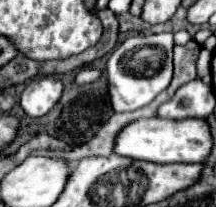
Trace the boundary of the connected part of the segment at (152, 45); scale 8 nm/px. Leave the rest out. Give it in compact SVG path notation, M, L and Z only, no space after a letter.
M173 33L129 37L125 43L113 49L105 75L109 79L111 105L117 113L135 111L149 105L161 91L169 87L173 79Z

